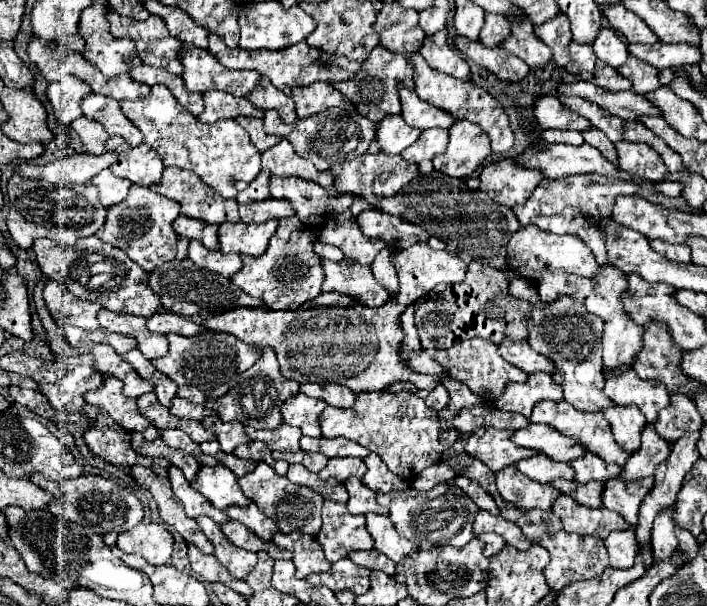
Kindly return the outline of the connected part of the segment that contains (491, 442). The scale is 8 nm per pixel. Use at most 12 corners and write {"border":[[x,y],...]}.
{"border":[[476,429],[464,451],[494,473],[538,453],[512,431]]}

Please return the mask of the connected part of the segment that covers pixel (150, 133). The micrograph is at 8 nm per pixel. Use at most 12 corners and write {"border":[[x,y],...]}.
{"border":[[166,89],[120,101],[164,165],[222,197],[260,171],[234,119],[196,121]]}

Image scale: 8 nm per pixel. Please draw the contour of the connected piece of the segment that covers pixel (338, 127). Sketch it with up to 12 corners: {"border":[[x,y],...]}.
{"border":[[328,109],[286,125],[264,111],[264,131],[286,137],[320,171],[368,151],[374,123]]}

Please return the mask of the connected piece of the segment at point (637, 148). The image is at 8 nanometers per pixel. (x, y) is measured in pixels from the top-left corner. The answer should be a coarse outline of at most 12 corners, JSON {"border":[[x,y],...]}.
{"border":[[618,141],[618,165],[662,181],[666,165],[646,143]]}

